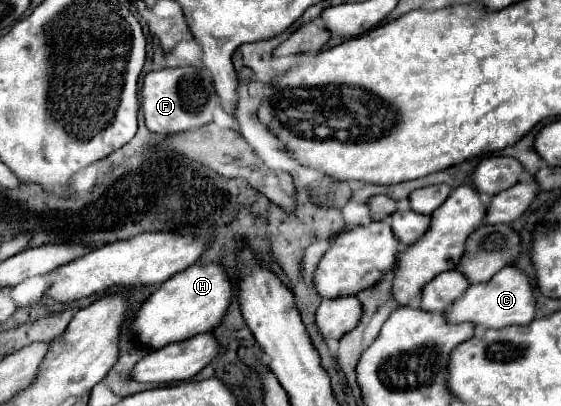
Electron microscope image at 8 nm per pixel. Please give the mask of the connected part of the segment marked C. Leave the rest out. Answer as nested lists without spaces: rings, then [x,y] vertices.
[[[510,265],[496,273],[490,281],[482,285],[470,285],[466,293],[460,299],[456,299],[450,305],[450,309],[446,309],[446,315],[450,323],[472,321],[484,329],[502,329],[508,325],[526,325],[534,321],[538,315],[538,305],[528,275],[522,269]]]

